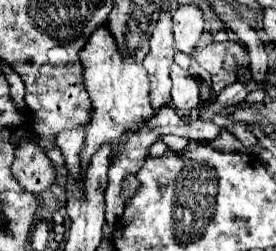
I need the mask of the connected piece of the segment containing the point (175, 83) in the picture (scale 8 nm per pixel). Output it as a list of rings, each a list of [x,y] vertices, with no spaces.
[[[178,64],[170,66],[170,78],[172,78],[172,102],[180,110],[192,110],[200,104],[198,96],[198,84],[188,74],[188,70],[180,68]]]

